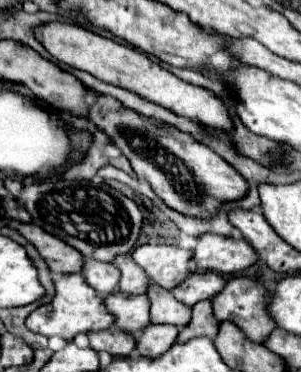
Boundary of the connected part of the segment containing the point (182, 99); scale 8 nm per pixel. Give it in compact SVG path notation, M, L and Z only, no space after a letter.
M46 22L44 26L36 26L36 40L40 40L42 46L58 62L64 62L76 70L90 72L92 76L96 76L104 82L132 90L132 92L136 92L136 94L140 94L140 96L144 96L144 98L148 98L160 106L176 112L178 116L198 120L204 126L212 126L212 128L220 128L220 130L232 130L232 120L230 120L220 98L216 98L210 90L192 86L184 80L176 78L174 74L170 74L162 66L150 62L144 52L122 46L110 38L100 38L98 34L94 34L82 26L70 24L70 22Z

